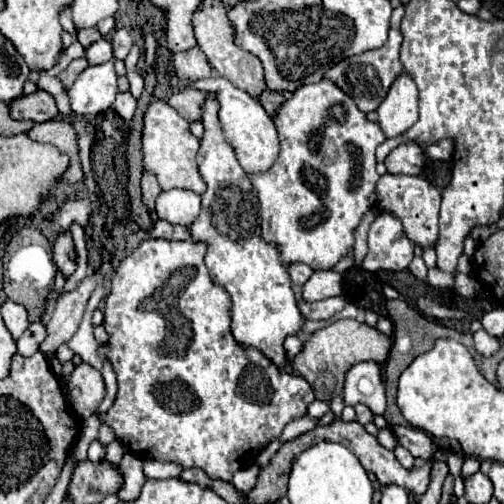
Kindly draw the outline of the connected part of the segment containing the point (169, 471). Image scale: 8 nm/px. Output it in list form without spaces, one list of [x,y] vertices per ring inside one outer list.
[[[143,460],[143,470],[147,478],[175,478],[183,472],[183,468],[179,468],[179,464],[171,464],[171,462],[159,462],[159,460]]]

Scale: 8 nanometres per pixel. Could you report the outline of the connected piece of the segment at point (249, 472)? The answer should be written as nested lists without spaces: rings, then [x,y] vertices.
[[[245,468],[245,470],[239,470],[235,476],[233,476],[233,486],[237,488],[237,490],[243,490],[243,492],[247,492],[247,490],[251,490],[253,486],[255,486],[255,480],[257,480],[257,470],[253,470],[253,468]]]

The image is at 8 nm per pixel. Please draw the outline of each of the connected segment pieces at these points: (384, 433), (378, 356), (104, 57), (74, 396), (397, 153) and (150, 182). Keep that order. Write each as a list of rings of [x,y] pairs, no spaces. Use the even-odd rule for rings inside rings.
[[[391,428],[379,430],[377,440],[379,440],[379,444],[381,444],[383,448],[387,448],[387,450],[395,450],[395,448],[399,446],[399,440],[395,440],[395,432],[391,432]]]
[[[337,320],[323,330],[317,330],[305,342],[303,352],[299,352],[291,360],[291,368],[311,384],[317,400],[331,402],[333,396],[343,392],[345,374],[353,364],[361,360],[373,360],[383,364],[389,356],[389,350],[391,350],[391,338],[379,332],[377,328],[369,324],[361,324],[357,320]]]
[[[107,38],[97,40],[95,44],[91,44],[91,46],[85,50],[85,56],[87,56],[89,64],[103,64],[103,62],[109,62],[109,60],[113,58],[111,42],[109,42]]]
[[[79,364],[75,366],[73,374],[67,380],[67,398],[73,406],[73,410],[89,418],[97,412],[99,402],[105,396],[105,384],[101,372],[91,368],[89,364]]]
[[[403,142],[385,158],[387,172],[391,172],[391,174],[419,176],[425,170],[425,162],[427,162],[425,152],[417,142]]]
[[[143,172],[141,190],[143,190],[143,202],[149,206],[151,218],[153,218],[153,222],[155,222],[155,220],[157,220],[157,214],[155,214],[155,198],[161,194],[161,188],[159,188],[155,176],[151,176],[151,172]]]

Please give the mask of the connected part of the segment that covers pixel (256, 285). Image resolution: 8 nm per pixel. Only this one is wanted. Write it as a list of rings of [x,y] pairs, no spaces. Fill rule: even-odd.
[[[205,96],[201,118],[205,132],[197,162],[207,190],[203,194],[203,210],[191,224],[191,234],[195,242],[203,240],[209,244],[205,264],[213,282],[223,286],[231,296],[231,332],[235,340],[257,348],[283,370],[289,364],[283,342],[287,336],[301,332],[303,314],[297,306],[287,268],[279,260],[277,246],[261,238],[257,192],[241,168],[235,150],[227,144],[217,114],[219,102],[215,96]]]

